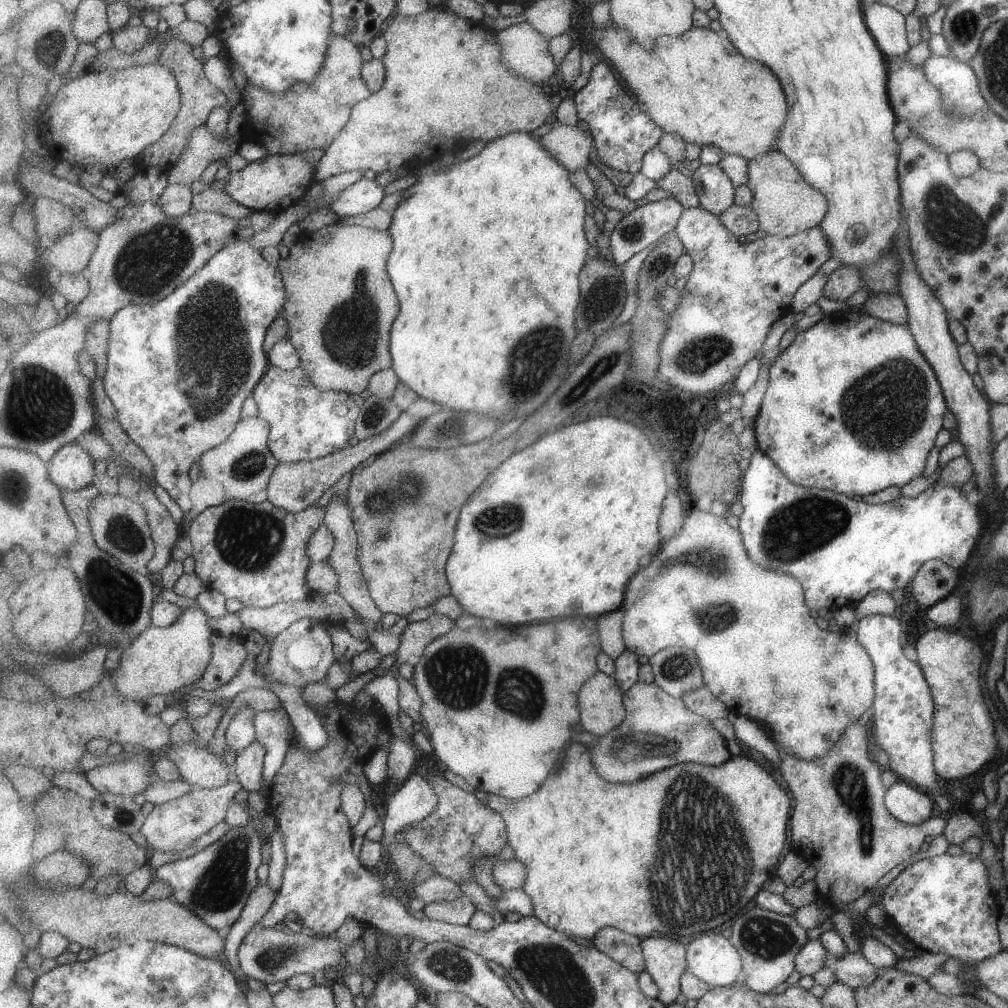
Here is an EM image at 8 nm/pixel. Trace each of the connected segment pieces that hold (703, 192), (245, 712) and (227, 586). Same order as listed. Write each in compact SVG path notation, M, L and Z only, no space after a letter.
M701 165L693 174L705 210L718 217L736 202L736 186L720 165Z
M253 707L242 708L233 716L225 732L228 746L237 755L245 752L256 740L255 713Z
M230 499L222 505L207 507L191 522L187 531L194 548L195 572L210 590L217 590L226 599L237 599L245 607L272 607L282 602L311 600L314 593L307 575L313 562L308 555L308 544L325 517L325 507L313 505L300 513L290 513L269 500L249 503Z

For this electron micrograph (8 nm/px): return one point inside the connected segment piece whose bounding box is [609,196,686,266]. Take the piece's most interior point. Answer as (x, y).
(642, 226)

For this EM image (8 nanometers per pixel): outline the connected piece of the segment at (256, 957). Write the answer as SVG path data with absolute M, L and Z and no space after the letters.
M275 926L253 927L238 950L240 965L247 978L271 984L281 980L288 981L299 973L313 975L317 970L339 964L341 956L344 956L344 952L356 941L343 946L335 936L305 933L305 929L300 933L294 933Z

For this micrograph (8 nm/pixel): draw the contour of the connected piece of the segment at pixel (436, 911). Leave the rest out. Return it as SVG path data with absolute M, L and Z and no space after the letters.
M465 894L452 902L429 903L424 908L429 919L452 925L469 925L477 911L477 905Z

